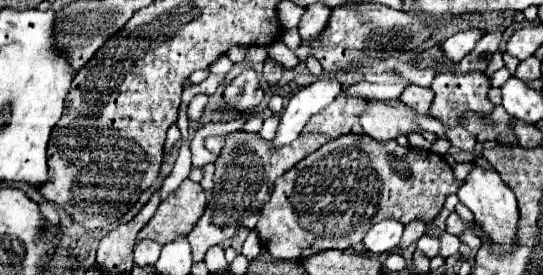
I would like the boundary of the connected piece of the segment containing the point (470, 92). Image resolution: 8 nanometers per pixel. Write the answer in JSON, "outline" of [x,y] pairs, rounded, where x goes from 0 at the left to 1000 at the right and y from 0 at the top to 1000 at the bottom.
{"outline":[[[832,262],[801,273],[794,324],[803,356],[792,415],[814,436],[821,458],[840,458],[840,415],[855,400],[902,400],[906,371],[895,356],[902,320],[899,284],[884,269],[836,269]]]}

